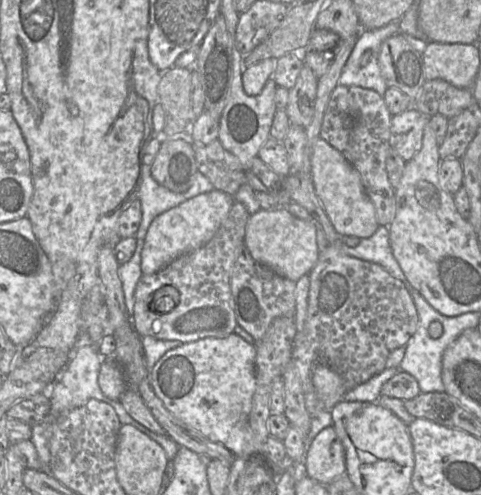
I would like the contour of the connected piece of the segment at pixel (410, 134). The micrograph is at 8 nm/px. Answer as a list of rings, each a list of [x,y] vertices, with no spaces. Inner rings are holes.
[[[414,106],[393,115],[390,127],[390,147],[404,161],[409,161],[422,148],[423,133],[429,118]]]

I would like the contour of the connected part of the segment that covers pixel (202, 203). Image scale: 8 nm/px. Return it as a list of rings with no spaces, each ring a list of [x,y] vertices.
[[[213,189],[194,196],[155,217],[147,230],[141,252],[142,274],[154,274],[177,257],[204,246],[214,236],[233,203],[233,196]]]

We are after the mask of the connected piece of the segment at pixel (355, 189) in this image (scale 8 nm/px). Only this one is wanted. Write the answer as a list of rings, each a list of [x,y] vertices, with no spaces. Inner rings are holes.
[[[321,137],[312,148],[311,178],[323,209],[340,236],[365,239],[377,231],[379,224],[375,207],[364,189],[358,171]]]

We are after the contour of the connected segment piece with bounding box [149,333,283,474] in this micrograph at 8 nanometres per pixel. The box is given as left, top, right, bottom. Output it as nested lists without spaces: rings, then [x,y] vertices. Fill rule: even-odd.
[[[236,333],[223,338],[206,337],[167,351],[149,371],[149,380],[165,408],[181,422],[222,444],[236,457],[262,456],[277,474],[283,466],[270,462],[264,443],[258,442],[249,421],[256,390],[255,358],[255,345]]]

